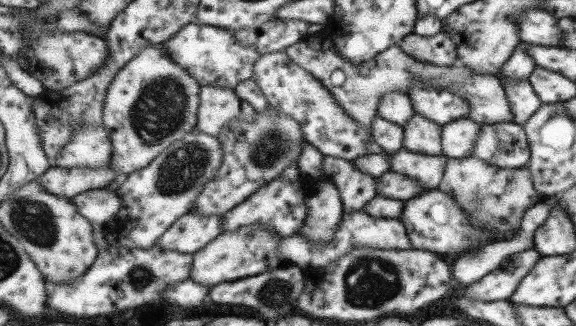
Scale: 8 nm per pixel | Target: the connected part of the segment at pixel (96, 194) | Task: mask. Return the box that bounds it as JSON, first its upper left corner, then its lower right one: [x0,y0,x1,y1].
[72,188,124,224]

